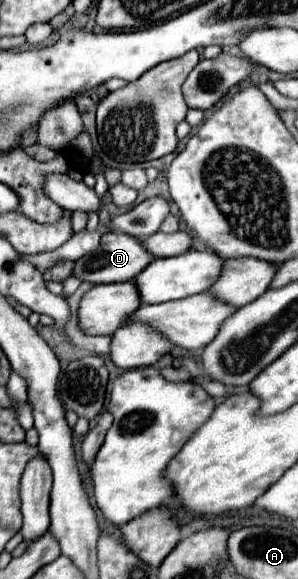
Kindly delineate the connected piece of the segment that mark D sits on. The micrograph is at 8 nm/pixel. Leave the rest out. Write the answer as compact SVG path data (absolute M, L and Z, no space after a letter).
M107 232L101 236L101 244L99 244L97 252L87 254L75 262L73 276L77 276L81 282L89 282L89 284L109 284L111 280L127 282L133 276L137 276L149 262L151 262L151 254L145 250L145 246L139 238L127 236L127 234L117 234L117 232Z

